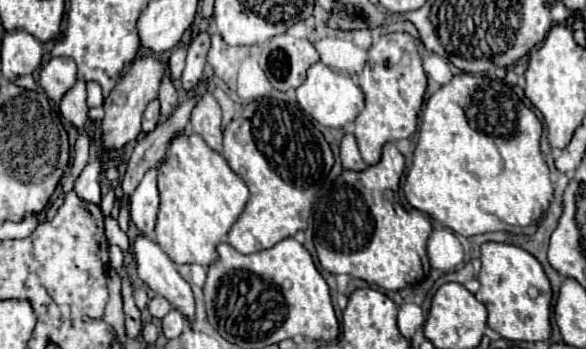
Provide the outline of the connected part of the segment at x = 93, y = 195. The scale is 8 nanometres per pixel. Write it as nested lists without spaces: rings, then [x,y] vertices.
[[[90,162],[82,174],[76,178],[74,182],[74,190],[76,194],[84,200],[84,202],[92,202],[92,204],[100,204],[100,172],[102,172],[102,162]]]

